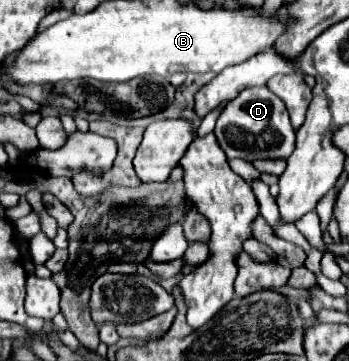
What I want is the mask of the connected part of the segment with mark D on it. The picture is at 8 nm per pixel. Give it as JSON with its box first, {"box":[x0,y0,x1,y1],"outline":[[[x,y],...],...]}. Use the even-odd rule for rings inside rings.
{"box":[215,86,295,162],"outline":[[[267,86],[247,88],[231,100],[217,120],[215,136],[227,158],[243,158],[247,162],[275,158],[285,160],[295,148],[295,130],[291,128],[287,108]]]}

